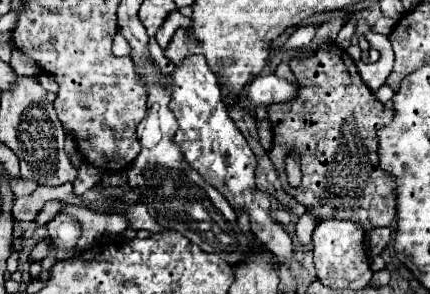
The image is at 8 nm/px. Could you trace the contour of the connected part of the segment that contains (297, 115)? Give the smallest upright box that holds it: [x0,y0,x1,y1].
[267,43,395,231]

